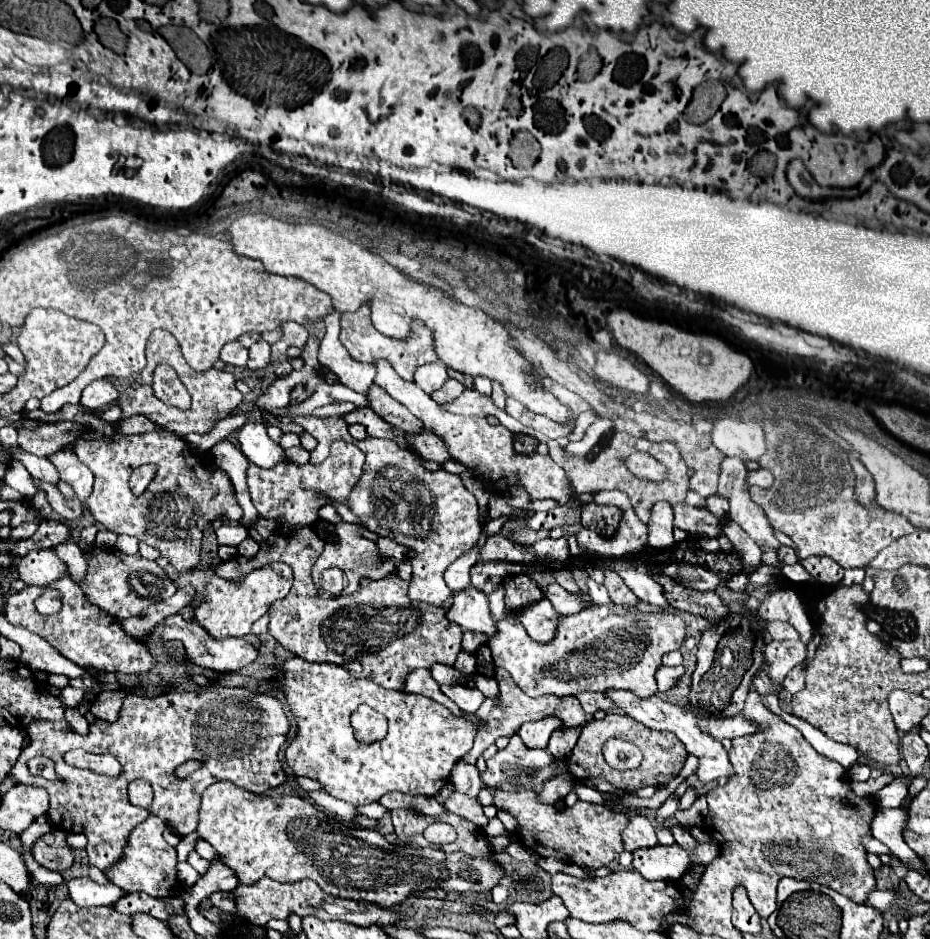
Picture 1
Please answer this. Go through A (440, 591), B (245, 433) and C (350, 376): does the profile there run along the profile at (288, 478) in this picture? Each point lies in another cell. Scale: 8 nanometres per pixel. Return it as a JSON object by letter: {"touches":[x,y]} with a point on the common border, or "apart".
{"A":{"touches":[362,470]},"B":{"touches":[267,467]},"C":"apart"}

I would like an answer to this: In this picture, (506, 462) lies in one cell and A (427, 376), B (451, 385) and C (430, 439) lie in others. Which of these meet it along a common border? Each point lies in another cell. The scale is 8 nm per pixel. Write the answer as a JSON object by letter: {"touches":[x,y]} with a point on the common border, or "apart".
{"A":{"touches":[422,388]},"B":{"touches":[435,401]},"C":{"touches":[440,439]}}

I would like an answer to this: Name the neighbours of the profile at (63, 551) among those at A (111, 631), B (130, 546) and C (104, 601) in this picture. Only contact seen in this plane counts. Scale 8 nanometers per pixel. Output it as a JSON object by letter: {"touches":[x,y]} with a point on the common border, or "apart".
{"A":{"touches":[72,578]},"B":"apart","C":{"touches":[86,567]}}

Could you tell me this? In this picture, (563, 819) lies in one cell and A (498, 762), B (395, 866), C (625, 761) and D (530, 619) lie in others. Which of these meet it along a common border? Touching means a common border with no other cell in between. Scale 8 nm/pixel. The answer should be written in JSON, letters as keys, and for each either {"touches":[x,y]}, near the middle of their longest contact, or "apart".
{"A":{"touches":[515,790]},"B":"apart","C":"apart","D":"apart"}

